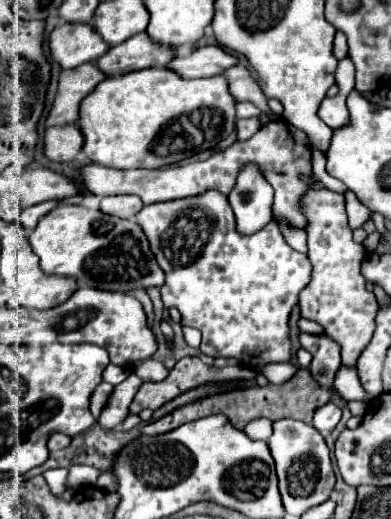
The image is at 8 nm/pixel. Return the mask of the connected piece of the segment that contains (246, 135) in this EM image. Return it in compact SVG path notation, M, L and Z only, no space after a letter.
M260 117L238 119L238 121L236 121L236 127L238 127L238 141L250 139L250 137L260 129Z

